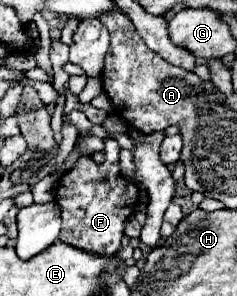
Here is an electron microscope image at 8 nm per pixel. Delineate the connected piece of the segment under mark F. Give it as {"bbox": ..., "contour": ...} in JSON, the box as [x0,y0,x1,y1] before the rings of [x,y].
{"bbox":[55,136,139,254],"contour":[[[107,136],[103,142],[105,162],[97,164],[91,156],[81,156],[59,180],[55,196],[63,218],[59,240],[93,254],[115,254],[121,248],[123,226],[139,204],[139,188],[137,184],[125,180],[119,170],[119,142],[111,136]]]}

